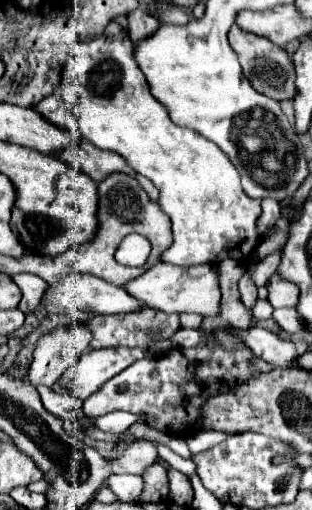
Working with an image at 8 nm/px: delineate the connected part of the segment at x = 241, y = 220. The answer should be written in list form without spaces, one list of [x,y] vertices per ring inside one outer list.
[[[110,22],[110,24],[104,28],[104,32],[102,32],[100,36],[96,36],[90,44],[74,44],[72,50],[70,50],[70,54],[64,54],[64,56],[62,56],[62,66],[64,66],[64,68],[62,68],[62,84],[68,86],[70,90],[74,90],[74,94],[76,94],[76,98],[78,98],[78,104],[76,104],[74,114],[76,114],[76,118],[78,118],[78,124],[80,124],[80,130],[82,130],[84,138],[90,140],[96,148],[118,152],[118,154],[130,164],[130,168],[134,168],[136,172],[140,172],[142,176],[146,176],[148,180],[152,180],[152,184],[160,190],[160,200],[158,200],[158,202],[160,202],[162,210],[170,216],[170,220],[172,220],[172,232],[174,232],[174,242],[172,242],[170,248],[166,248],[166,250],[162,252],[162,256],[160,256],[162,262],[176,264],[176,266],[194,266],[194,264],[206,264],[206,262],[216,264],[216,262],[228,258],[228,250],[230,250],[230,248],[240,246],[244,240],[248,240],[248,242],[258,240],[258,234],[256,234],[256,220],[258,220],[258,216],[260,216],[260,212],[262,212],[260,200],[254,200],[254,198],[246,196],[246,192],[240,188],[238,170],[232,166],[232,162],[228,160],[228,156],[226,156],[214,142],[206,140],[202,134],[198,134],[198,132],[194,132],[194,130],[190,130],[190,128],[180,128],[180,126],[176,126],[176,124],[168,118],[168,112],[162,108],[162,104],[158,104],[158,100],[154,100],[154,96],[150,96],[146,78],[142,76],[138,64],[134,64],[132,42],[130,42],[130,38],[126,36],[126,30],[124,30],[122,26],[118,26],[116,22]]]

